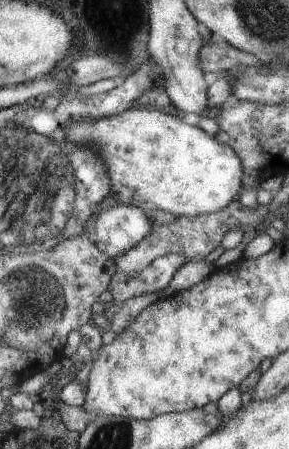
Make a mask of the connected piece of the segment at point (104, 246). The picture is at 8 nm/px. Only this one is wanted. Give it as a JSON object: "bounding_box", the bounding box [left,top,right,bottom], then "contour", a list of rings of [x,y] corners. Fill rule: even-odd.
{"bounding_box":[94,203,152,258],"contour":[[[112,203],[97,214],[94,244],[107,258],[122,255],[152,231],[148,213],[136,206]]]}

